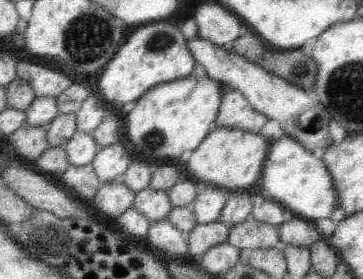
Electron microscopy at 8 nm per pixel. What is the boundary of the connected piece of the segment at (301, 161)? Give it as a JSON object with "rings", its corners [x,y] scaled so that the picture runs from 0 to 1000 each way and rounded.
{"rings":[[[796,487],[749,502],[705,674],[719,681],[713,695],[725,710],[769,728],[813,774],[851,792],[906,781],[931,738],[917,642],[879,548],[840,538]]]}

